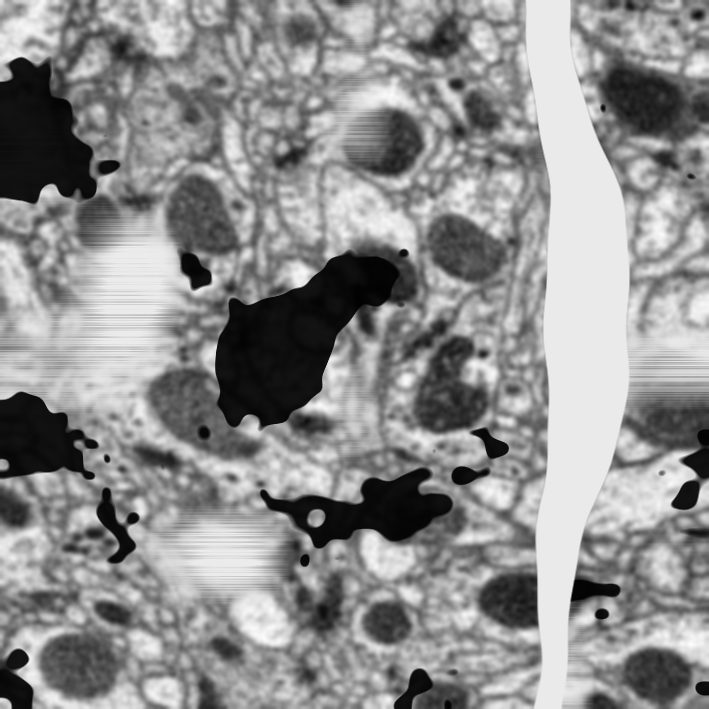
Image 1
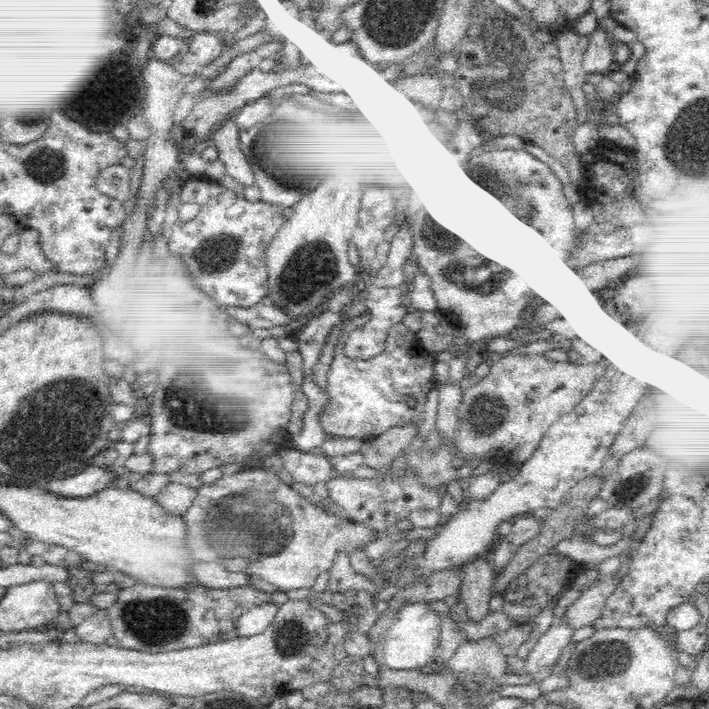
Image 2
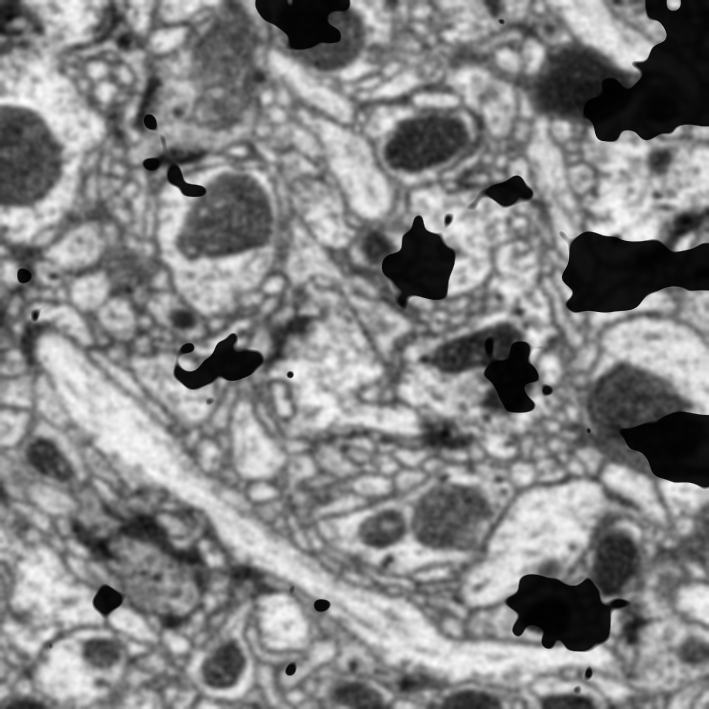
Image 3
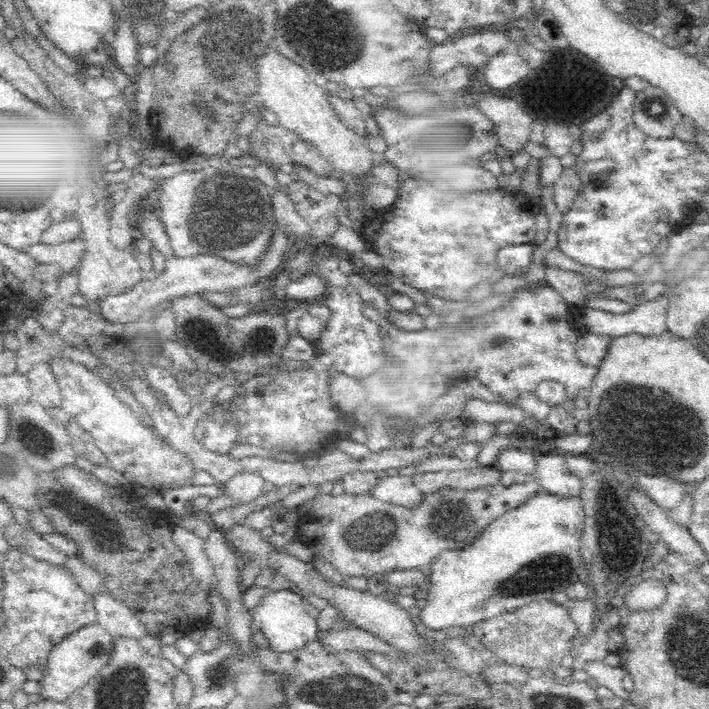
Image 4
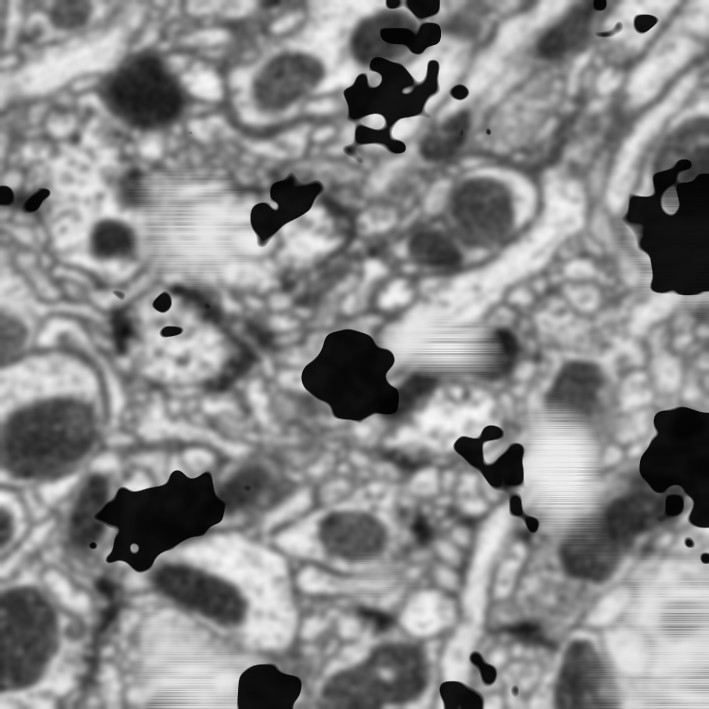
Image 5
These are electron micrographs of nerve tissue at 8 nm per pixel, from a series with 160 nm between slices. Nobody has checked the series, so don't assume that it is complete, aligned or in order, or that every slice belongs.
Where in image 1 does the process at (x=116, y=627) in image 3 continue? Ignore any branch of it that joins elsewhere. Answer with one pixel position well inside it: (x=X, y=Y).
(x=148, y=648)

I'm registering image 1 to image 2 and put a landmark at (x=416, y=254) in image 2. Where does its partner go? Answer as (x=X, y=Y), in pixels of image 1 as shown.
(x=260, y=234)

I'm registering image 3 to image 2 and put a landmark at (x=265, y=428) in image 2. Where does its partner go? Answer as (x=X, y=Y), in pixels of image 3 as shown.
(x=438, y=422)

